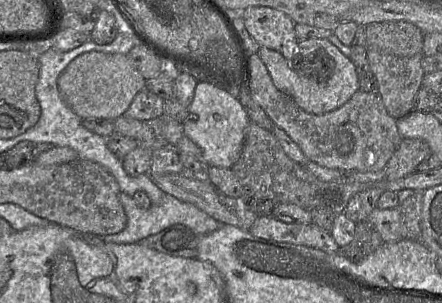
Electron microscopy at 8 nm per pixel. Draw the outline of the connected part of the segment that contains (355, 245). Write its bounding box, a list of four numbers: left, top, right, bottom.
[338,220,383,261]

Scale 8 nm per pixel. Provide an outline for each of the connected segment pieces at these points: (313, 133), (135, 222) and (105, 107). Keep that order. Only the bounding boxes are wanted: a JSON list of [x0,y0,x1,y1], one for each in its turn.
[[249,53,402,172],[100,191,225,244],[58,52,146,120]]

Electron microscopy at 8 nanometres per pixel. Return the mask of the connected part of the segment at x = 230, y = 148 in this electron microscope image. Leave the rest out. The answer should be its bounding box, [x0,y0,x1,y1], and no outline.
[183,82,249,168]

